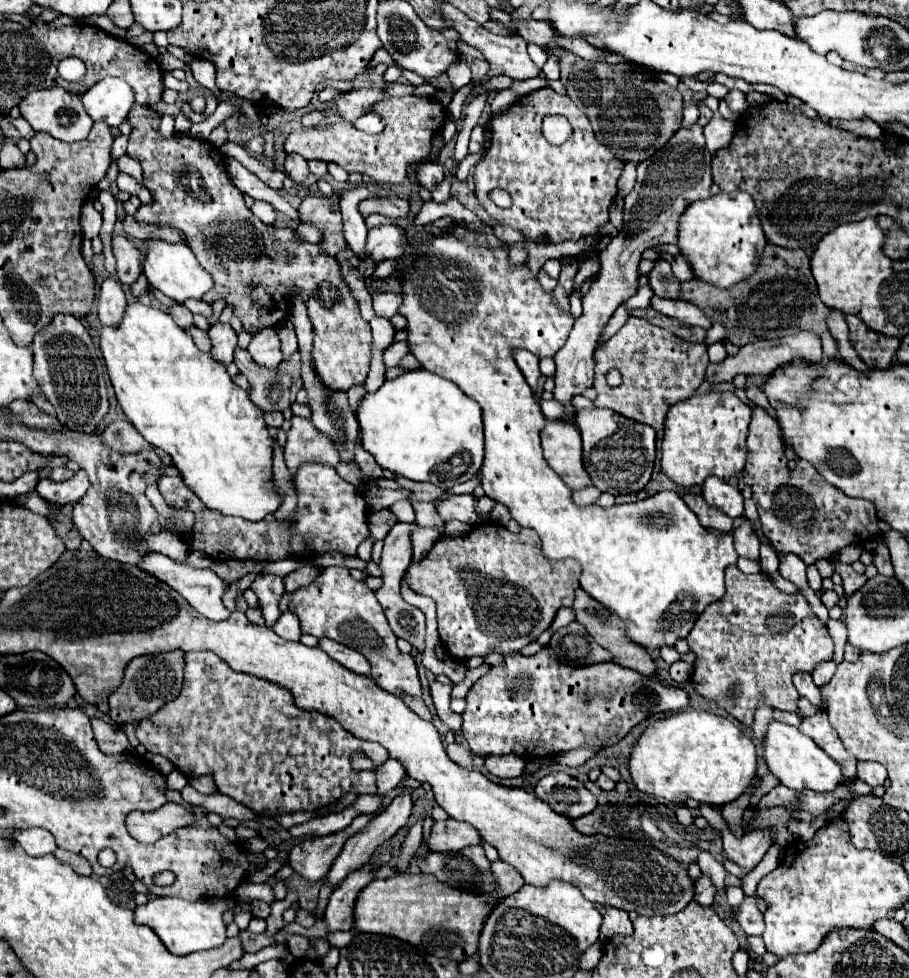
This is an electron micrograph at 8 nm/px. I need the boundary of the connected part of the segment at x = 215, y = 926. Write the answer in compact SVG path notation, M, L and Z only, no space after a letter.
M153 897L135 909L135 923L151 927L165 947L175 955L189 955L197 951L207 951L213 947L221 947L225 941L225 923L223 911L227 911L233 903L225 903L221 899L213 901L185 901L185 899L169 899L169 897Z

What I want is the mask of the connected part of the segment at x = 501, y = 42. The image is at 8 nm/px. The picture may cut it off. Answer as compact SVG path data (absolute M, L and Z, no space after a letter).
M447 1L441 3L441 11L443 11L445 19L453 23L453 27L457 29L457 33L461 35L461 39L463 39L465 43L477 47L477 49L485 55L485 59L489 61L491 69L489 69L489 73L479 81L479 85L485 85L485 83L487 83L491 77L495 77L495 75L507 75L507 77L519 79L519 81L539 77L541 69L531 61L531 57L529 57L529 53L527 53L527 43L525 43L519 35L515 35L515 37L511 37L511 35L493 35L493 33L489 33L487 29L483 29L479 23L475 23L473 19L469 19L465 13L461 13L459 9L455 9L455 7L453 7L451 3L447 3Z

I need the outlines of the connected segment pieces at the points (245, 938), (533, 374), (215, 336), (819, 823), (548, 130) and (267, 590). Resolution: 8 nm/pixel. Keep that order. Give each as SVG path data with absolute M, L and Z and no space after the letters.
M241 931L241 933L239 933L239 939L241 939L241 945L243 945L243 951L245 951L245 953L257 953L257 951L261 951L263 947L275 943L275 939L273 939L273 937L267 937L265 933L253 935L253 933L249 933L249 931Z
M517 349L517 351L515 351L515 361L517 361L521 373L525 375L527 383L531 385L531 389L537 391L537 379L541 377L541 371L539 371L539 359L537 359L533 353L525 351L525 349Z
M217 323L209 329L211 337L211 357L217 359L223 365L229 365L233 361L233 351L237 347L237 333L231 329L229 323Z
M819 815L813 819L813 823L805 823L805 821L797 821L797 823L789 823L789 831L793 831L793 835L797 839L809 841L823 825L827 825L827 815Z
M549 115L543 120L543 135L549 139L553 145L561 145L565 137L571 133L569 121L561 115Z
M261 573L251 583L251 589L255 591L255 595L261 603L261 611L267 621L267 627L273 627L275 621L279 619L279 599L285 593L283 579L277 575L271 575L271 573Z

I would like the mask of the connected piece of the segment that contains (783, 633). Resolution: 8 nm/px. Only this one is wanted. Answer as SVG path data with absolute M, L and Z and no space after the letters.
M729 567L725 571L725 585L727 593L723 599L711 603L701 617L695 621L695 627L687 635L689 649L695 653L695 665L691 673L691 687L705 697L707 701L713 701L721 709L725 709L731 717L745 725L753 725L753 713L759 707L759 701L763 697L763 703L771 709L781 709L789 713L797 713L797 699L799 693L791 681L791 677L797 671L813 671L817 663L829 661L833 655L833 641L825 629L825 625L817 619L817 615L811 611L807 599L803 595L787 595L779 591L769 575L755 573L745 575L737 567Z

